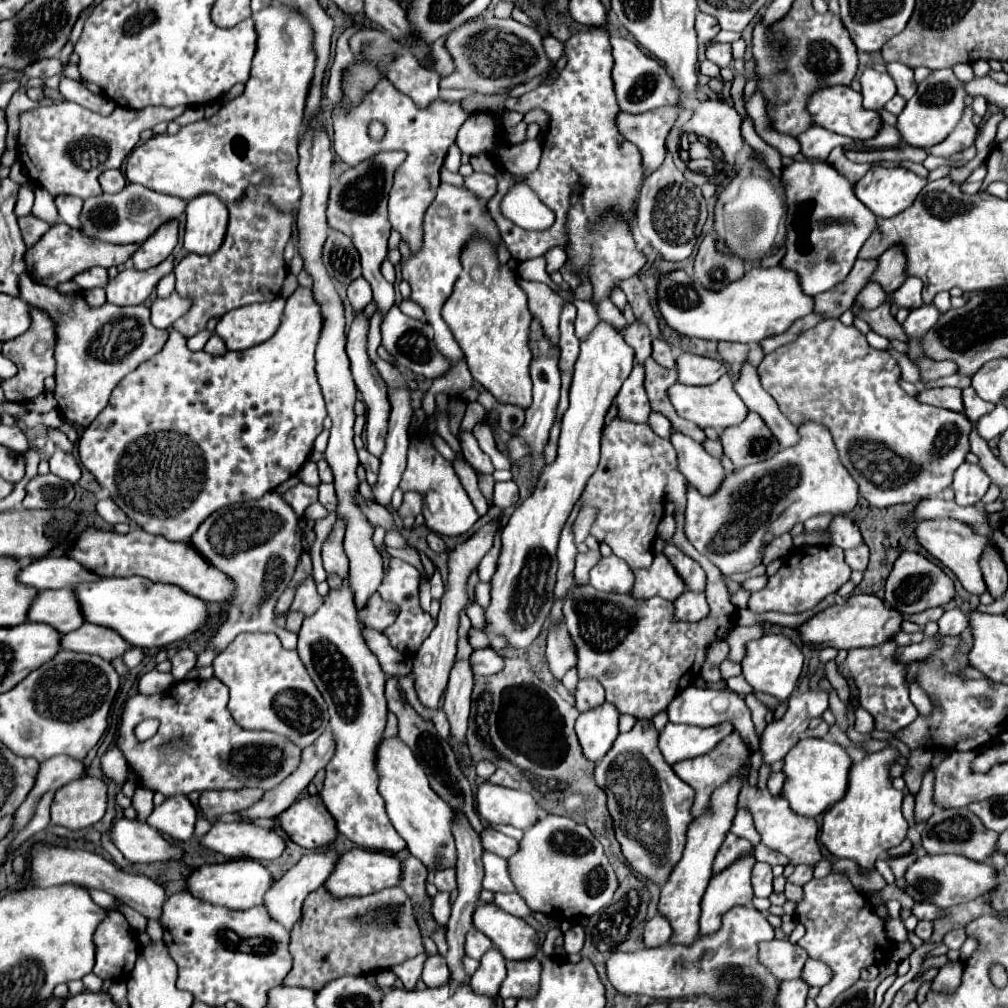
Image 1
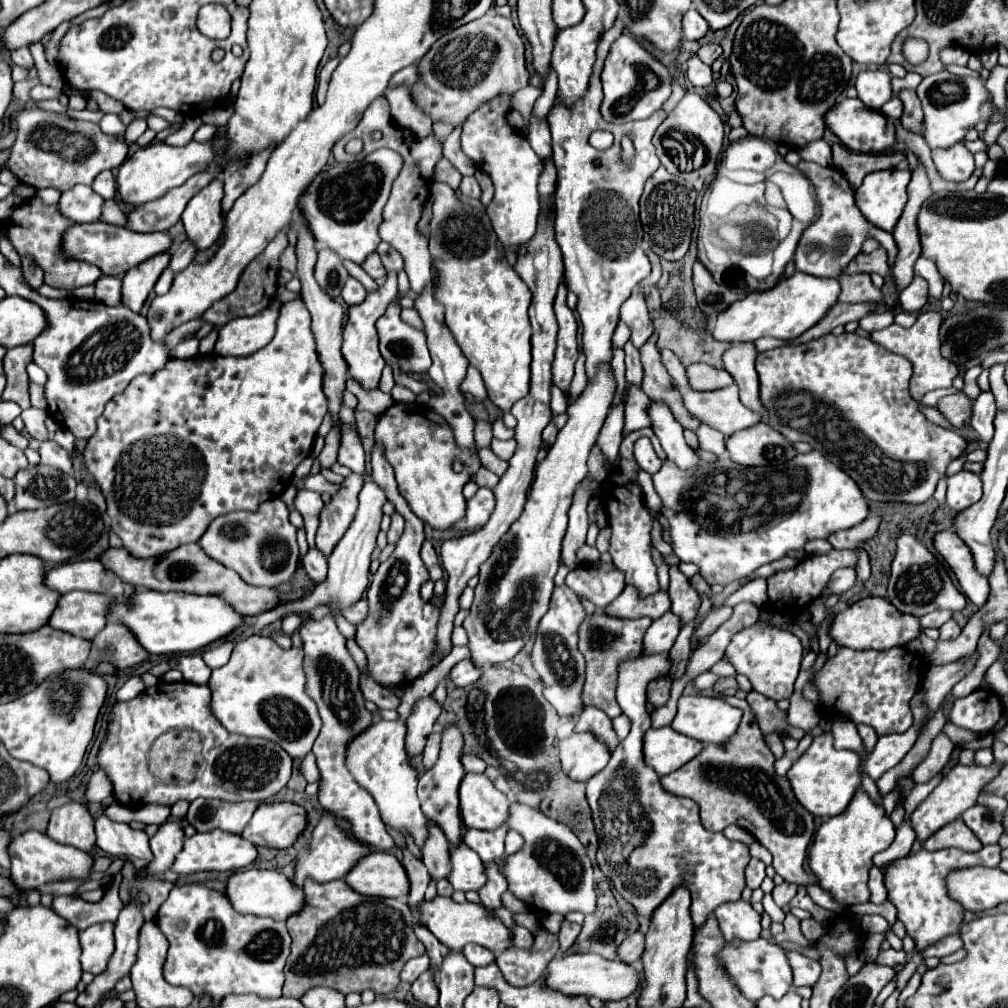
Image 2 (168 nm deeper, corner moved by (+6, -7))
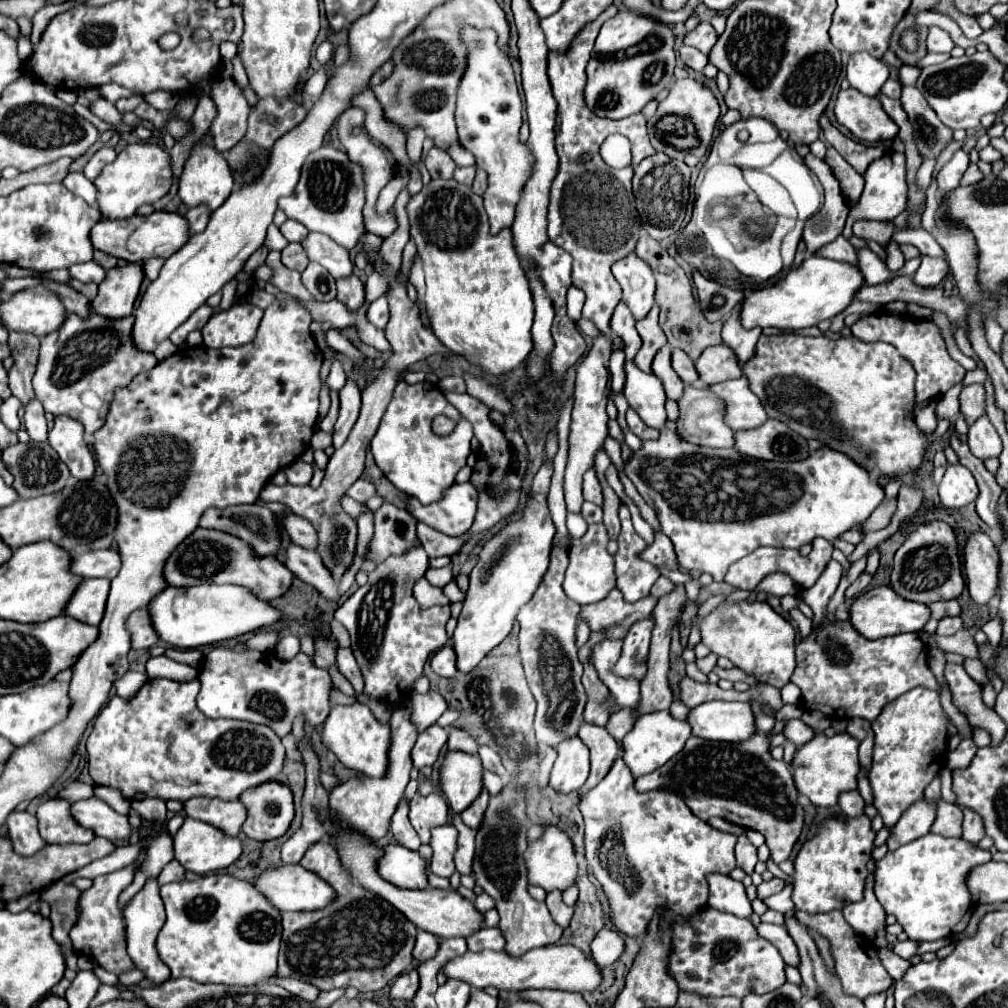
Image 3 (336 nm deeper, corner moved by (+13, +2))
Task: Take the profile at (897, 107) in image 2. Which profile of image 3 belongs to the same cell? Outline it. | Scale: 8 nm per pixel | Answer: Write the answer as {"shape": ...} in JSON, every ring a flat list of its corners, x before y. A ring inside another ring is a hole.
{"shape":[[888,78,888,80,886,80,886,84,882,86,880,94,888,96,888,98,898,98,898,96,900,96,900,90,902,90,902,84,900,84,898,80,892,80,892,78]]}

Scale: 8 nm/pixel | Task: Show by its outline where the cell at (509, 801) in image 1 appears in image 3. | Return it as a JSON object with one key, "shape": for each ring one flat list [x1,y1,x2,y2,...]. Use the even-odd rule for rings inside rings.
{"shape":[[448,752,440,768,440,790,448,792,448,806,454,814,464,812,482,792,482,764,478,756]]}

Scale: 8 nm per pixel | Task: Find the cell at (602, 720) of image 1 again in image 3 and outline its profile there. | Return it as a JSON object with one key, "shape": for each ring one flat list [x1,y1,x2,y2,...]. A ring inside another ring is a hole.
{"shape":[[578,736,558,744,558,758,550,774,550,786,558,792,580,790,590,772,590,758,586,744]]}

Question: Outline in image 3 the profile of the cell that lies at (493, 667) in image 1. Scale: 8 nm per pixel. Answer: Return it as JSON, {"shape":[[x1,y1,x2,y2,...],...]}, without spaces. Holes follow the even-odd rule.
{"shape":[[444,646,440,648,432,662,430,662,432,670,438,674,438,676,444,676,444,678,454,678,458,674,458,668,456,668,456,652,452,650,452,646]]}

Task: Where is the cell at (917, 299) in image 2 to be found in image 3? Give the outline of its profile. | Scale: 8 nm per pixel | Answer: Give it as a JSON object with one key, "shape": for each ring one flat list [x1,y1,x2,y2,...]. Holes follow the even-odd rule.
{"shape":[[922,256,922,264,914,274,914,284,918,286,938,286,944,276,948,274,948,262,942,258,930,258,930,256]]}

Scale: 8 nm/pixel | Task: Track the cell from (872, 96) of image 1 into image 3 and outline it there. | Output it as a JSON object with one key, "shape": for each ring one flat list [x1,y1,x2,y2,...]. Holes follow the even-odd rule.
{"shape":[[866,52,852,54,846,66,846,76,852,88,866,96,876,96,882,84,888,80,888,66]]}

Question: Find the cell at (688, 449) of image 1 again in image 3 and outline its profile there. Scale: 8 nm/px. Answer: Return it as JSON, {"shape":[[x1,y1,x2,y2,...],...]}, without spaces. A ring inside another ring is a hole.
{"shape":[[626,362,624,396,632,410,650,426,662,430,666,426,666,394,662,382,654,374,644,374,634,362]]}

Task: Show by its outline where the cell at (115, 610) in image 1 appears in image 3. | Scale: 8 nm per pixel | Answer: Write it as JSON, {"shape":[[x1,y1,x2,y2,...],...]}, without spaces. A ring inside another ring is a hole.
{"shape":[[202,584,190,588,166,586,148,604,152,626,156,628,158,640,174,648,198,648,230,638,238,638,246,632,254,632,280,618,280,612,258,600,250,590,242,586,216,586]]}

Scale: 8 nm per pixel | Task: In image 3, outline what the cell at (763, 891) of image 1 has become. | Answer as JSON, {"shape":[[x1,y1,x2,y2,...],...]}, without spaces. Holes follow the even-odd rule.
{"shape":[[746,836,738,838,738,844,736,844,736,862,738,862,738,868,742,868,748,876,754,872,754,866,758,862,756,848,752,846,752,842]]}

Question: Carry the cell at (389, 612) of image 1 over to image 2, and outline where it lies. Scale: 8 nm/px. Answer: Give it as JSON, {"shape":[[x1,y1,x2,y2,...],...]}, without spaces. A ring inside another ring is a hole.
{"shape":[[359,599,357,603,353,603,351,607,343,607,341,609,341,613,343,613,343,617,349,621,349,623,357,623,357,621,363,621,365,617,367,617,367,601,365,599]]}

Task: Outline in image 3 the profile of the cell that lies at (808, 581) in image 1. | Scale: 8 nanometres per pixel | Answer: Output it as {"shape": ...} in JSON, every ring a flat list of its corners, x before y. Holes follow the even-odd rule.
{"shape":[[818,538,814,540,814,546,812,546,812,552,808,556,802,556,798,550,784,550,784,548,758,548,756,552,752,552,750,556,744,556,742,560,734,562,730,568,732,572,728,570,724,582,728,582,730,586,734,588,742,588,742,590,754,590,758,586,758,582,762,582,766,576,774,574,774,572,782,572,782,574,788,574,794,584,798,588,810,588,818,576,822,574,822,570,826,568,828,560,832,558,832,544,824,538]]}

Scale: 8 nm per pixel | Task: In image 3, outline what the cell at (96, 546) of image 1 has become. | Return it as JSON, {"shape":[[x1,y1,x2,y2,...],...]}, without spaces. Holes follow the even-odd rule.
{"shape":[[196,528,166,560,164,578,170,586,196,586,196,584,238,584,252,590,260,600,270,602,282,596,292,582,292,572,274,556,258,558,236,536]]}

